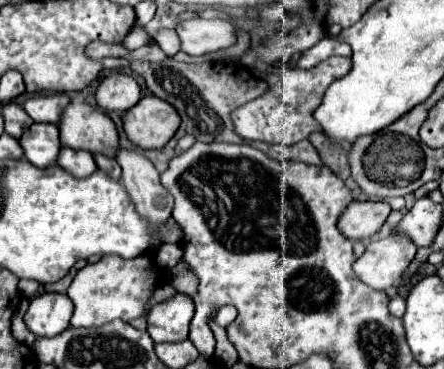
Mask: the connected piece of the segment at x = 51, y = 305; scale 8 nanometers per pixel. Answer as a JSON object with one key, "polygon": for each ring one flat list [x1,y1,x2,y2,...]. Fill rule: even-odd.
{"polygon":[[61,293,37,295,25,313,25,325,37,337,53,337,69,327,73,301]]}

